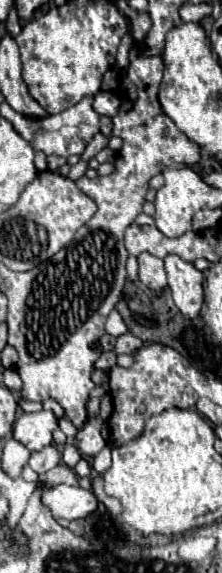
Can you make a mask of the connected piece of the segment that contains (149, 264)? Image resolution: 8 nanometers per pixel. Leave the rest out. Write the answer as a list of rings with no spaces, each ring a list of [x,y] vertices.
[[[140,253],[138,255],[138,277],[152,291],[154,289],[164,289],[166,287],[164,261],[160,257],[150,255],[150,253]]]

